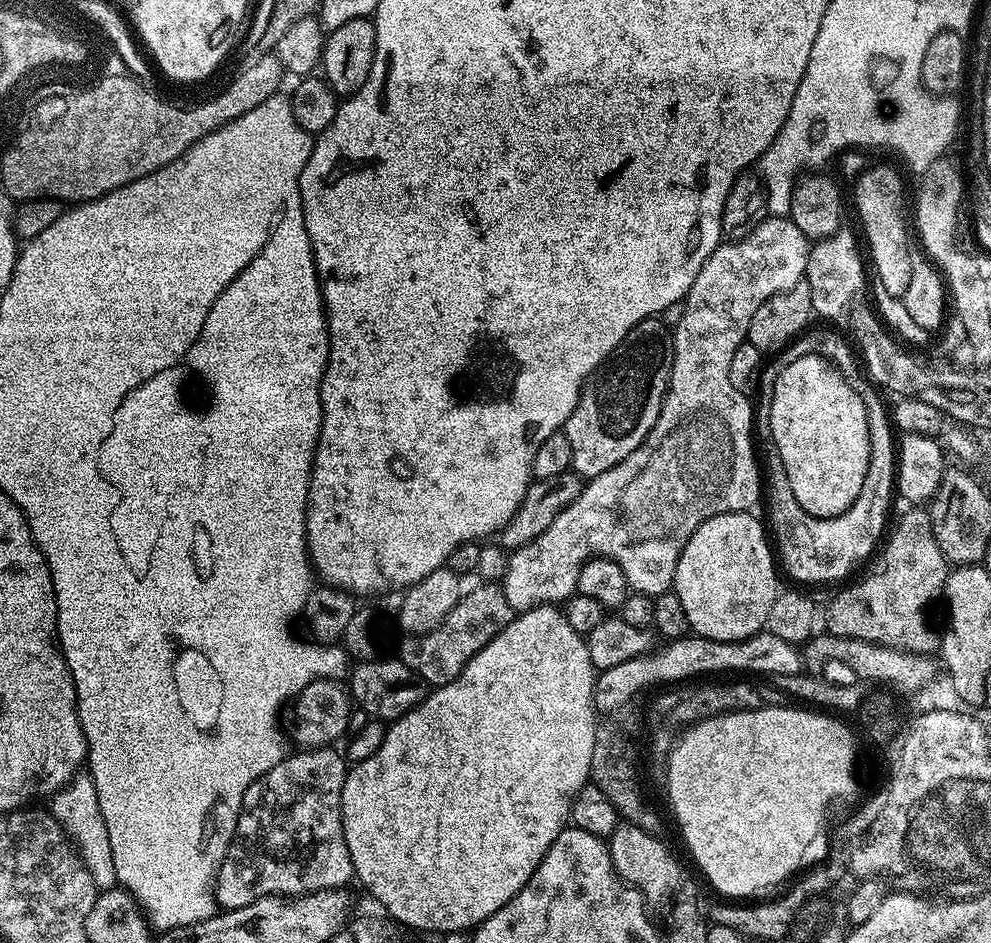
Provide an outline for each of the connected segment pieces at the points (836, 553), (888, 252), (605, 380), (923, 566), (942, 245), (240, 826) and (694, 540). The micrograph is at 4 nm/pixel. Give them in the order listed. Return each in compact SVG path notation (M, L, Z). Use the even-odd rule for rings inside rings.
M770 418L754 420L754 432L762 453L762 492L766 497L767 523L783 571L785 568L794 579L804 584L828 584L831 580L842 579L859 560L866 559L875 550L876 543L878 548L885 535L884 523L888 520L888 507L892 504L892 492L894 496L896 488L896 468L884 468L880 476L868 468L862 490L858 490L854 503L842 514L818 518L806 514L806 510L798 506L798 498L794 498L794 490L790 490L790 478L784 479L784 492L788 492L788 500L784 500L784 504L776 504L780 496L776 496L776 484L772 484L772 456L780 455L774 446ZM884 476L888 476L888 480L884 480Z
M871 166L865 167L860 175L855 178L854 186L856 186L856 212L860 215L860 224L864 227L864 236L868 239L868 250L866 246L866 252L869 256L872 255L872 266L870 262L870 268L876 271L876 277L874 277L875 283L880 284L887 293L894 296L903 297L906 294L906 286L910 286L910 258L914 254L913 249L908 249L908 232L910 236L910 228L904 225L904 184L900 181L900 176L892 168L871 168Z
M653 318L638 322L622 338L622 342L612 351L611 356L588 377L584 388L580 392L580 400L564 423L563 431L570 442L572 455L571 471L581 478L591 478L610 470L622 458L626 458L636 447L643 442L646 434L654 426L658 414L662 410L664 396L668 393L668 383L672 373L672 332L663 324L663 319Z
M912 506L907 509L909 512L904 512L900 516L900 521L896 524L896 529L891 532L887 537L886 543L883 545L884 548L884 565L881 566L877 572L872 572L869 574L865 580L860 580L857 584L852 584L849 588L844 588L840 593L837 594L836 597L832 600L832 605L827 605L826 615L828 618L828 627L827 631L834 635L838 636L848 636L851 639L865 639L866 642L885 644L888 647L894 647L899 649L906 649L909 652L920 652L925 654L932 654L937 651L938 648L938 632L935 632L934 629L928 625L928 607L931 606L932 603L939 601L941 599L944 583L946 582L946 578L948 577L950 571L950 565L946 557L942 554L942 550L938 546L938 542L934 538L934 526L930 526L930 518L928 517L927 511L923 507L920 506Z
M941 158L932 165L930 171L927 174L921 175L920 189L916 192L916 208L920 213L916 216L916 228L914 224L914 232L920 235L920 244L922 247L923 255L927 256L932 261L935 267L939 268L945 281L946 286L954 286L954 291L950 293L950 296L958 296L958 288L962 288L962 247L959 252L956 249L962 246L961 241L958 240L955 244L952 244L952 224L961 225L962 216L960 215L960 203L965 203L966 200L966 180L954 165L948 161L948 158Z
M332 746L296 750L293 756L292 753L285 755L284 759L278 762L278 766L274 766L266 774L262 774L246 790L244 801L241 804L240 817L237 820L236 832L229 844L228 853L225 854L224 861L221 862L216 874L214 899L221 909L227 910L250 906L250 902L254 902L263 896L280 896L283 898L309 896L311 892L321 892L331 888L344 888L347 885L347 880L351 881L353 879L354 873L350 862L350 850L346 846L346 838L342 830L342 786L344 785L344 779L348 777L349 765L346 763L345 757L341 753L340 757L335 752L336 750Z
M751 511L727 512L702 522L678 558L672 583L695 635L711 640L745 640L767 625L770 606L778 595L778 564L765 525L752 515Z

